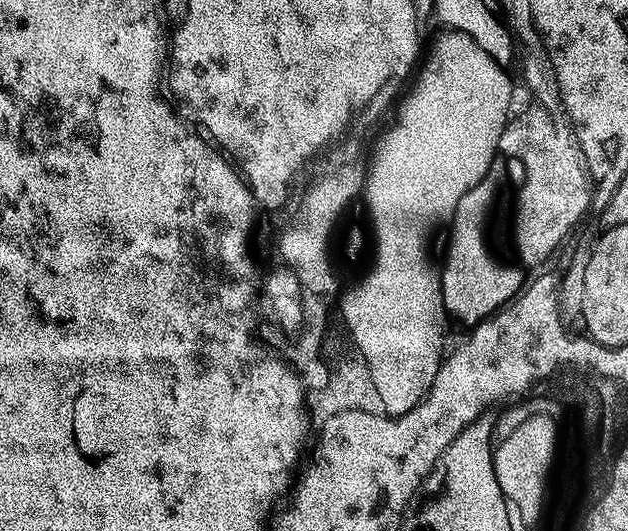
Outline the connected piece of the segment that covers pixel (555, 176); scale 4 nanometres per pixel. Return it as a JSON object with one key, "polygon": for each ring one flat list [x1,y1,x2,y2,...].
{"polygon":[[529,109,526,113,518,112,501,131,500,152,518,157,525,168,525,182,517,193,517,210,513,213,513,245,517,248,517,257,522,261,522,266,544,266,544,261,549,256,552,258,566,244,570,234,582,224,585,214,589,211,589,202,595,196,591,188,591,174,585,168,583,150,577,144,566,118,562,117,549,109]]}

